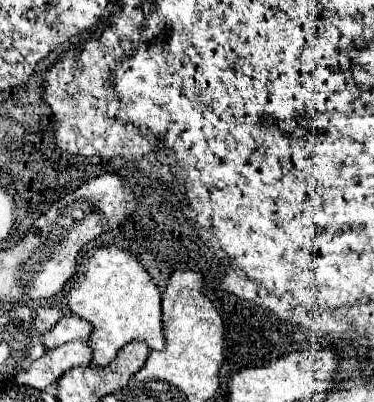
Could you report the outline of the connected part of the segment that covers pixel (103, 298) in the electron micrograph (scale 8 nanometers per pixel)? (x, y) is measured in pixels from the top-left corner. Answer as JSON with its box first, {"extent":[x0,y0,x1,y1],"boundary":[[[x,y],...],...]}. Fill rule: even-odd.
{"extent":[67,248,165,366],"boundary":[[[93,248],[85,252],[79,272],[71,280],[67,294],[69,310],[93,326],[87,340],[95,366],[107,366],[119,348],[127,342],[141,340],[151,350],[163,350],[165,338],[161,328],[161,292],[145,268],[119,248]]]}

